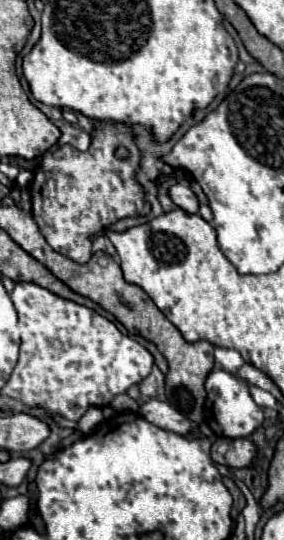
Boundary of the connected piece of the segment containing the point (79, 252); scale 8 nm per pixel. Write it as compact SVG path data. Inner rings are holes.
M96 123L92 145L86 153L70 145L46 153L40 169L30 183L32 215L50 247L78 263L92 257L92 237L118 219L136 215L136 203L144 199L142 187L134 181L140 165L140 151L122 123ZM118 147L128 151L128 157L118 157Z

